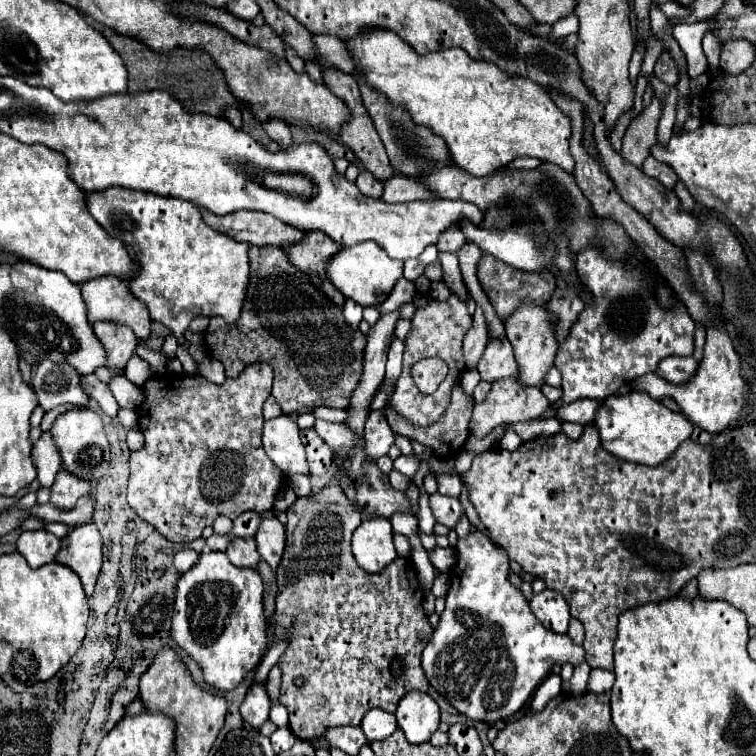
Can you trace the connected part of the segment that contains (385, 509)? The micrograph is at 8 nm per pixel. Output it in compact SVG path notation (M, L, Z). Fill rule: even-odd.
M365 464L367 478L355 486L357 506L367 516L393 516L393 512L411 512L409 500L405 500L403 492L391 488L389 478L371 464Z

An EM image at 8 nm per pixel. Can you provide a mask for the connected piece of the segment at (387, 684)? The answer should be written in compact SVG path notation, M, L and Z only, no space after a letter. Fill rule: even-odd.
M331 482L319 494L297 498L287 510L287 544L277 568L275 598L275 638L289 636L287 650L279 658L283 684L279 704L289 710L289 728L301 740L323 736L333 726L359 726L365 712L381 708L395 712L399 700L411 692L427 692L429 680L421 668L421 652L433 632L423 612L425 592L417 580L417 572L409 570L409 558L397 556L379 574L367 574L351 552L351 534L361 524L361 512L347 500L337 482ZM393 660L401 662L401 674L393 676ZM295 678L305 678L305 686L295 686Z

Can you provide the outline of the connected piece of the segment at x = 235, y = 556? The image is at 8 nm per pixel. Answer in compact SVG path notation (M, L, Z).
M237 538L237 540L233 540L225 554L229 556L229 560L235 566L245 566L245 568L257 568L257 564L261 560L253 538Z

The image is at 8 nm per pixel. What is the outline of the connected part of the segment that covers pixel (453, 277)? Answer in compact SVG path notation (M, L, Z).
M439 254L439 262L443 264L443 272L445 272L445 284L449 286L449 290L459 296L459 300L467 302L467 286L461 278L461 270L459 270L459 262L455 254Z

